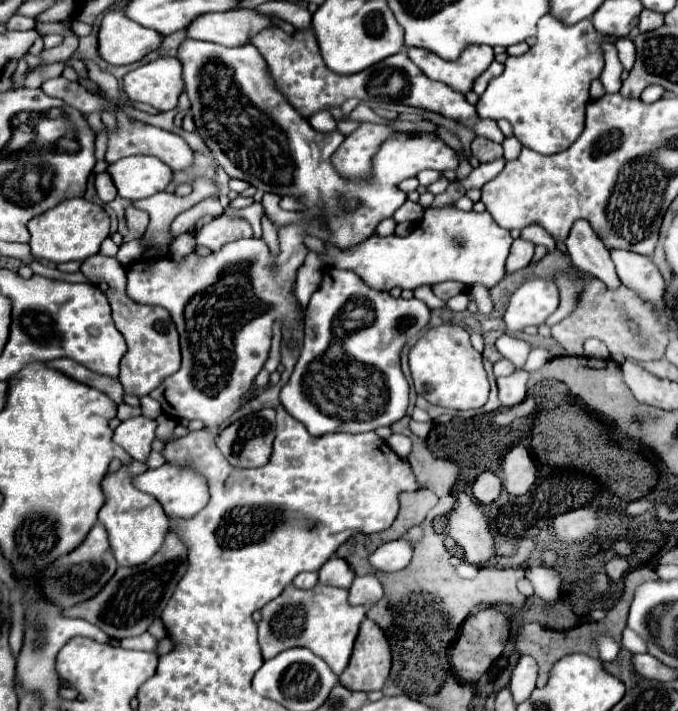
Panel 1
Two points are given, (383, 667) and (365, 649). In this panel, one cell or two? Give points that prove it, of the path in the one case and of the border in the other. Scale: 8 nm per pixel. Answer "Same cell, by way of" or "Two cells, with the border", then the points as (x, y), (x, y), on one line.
Same cell, by way of (385, 662)

